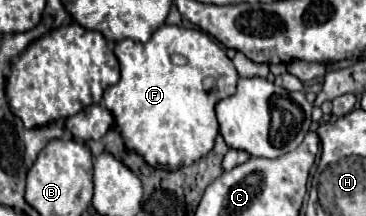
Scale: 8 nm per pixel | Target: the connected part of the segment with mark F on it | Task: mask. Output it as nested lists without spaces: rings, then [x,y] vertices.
[[[163,24],[147,44],[133,40],[117,42],[115,56],[121,66],[121,80],[105,90],[103,106],[111,112],[115,128],[123,136],[125,148],[139,154],[149,166],[169,170],[191,166],[193,162],[207,156],[219,134],[215,106],[217,102],[235,94],[239,80],[237,70],[227,58],[225,50],[215,40],[211,40],[209,34],[197,28]]]

